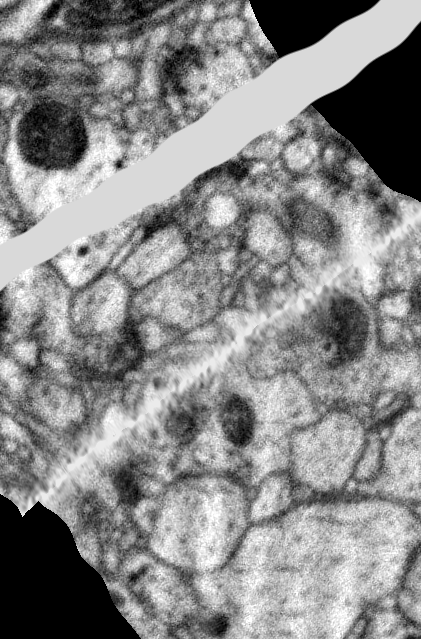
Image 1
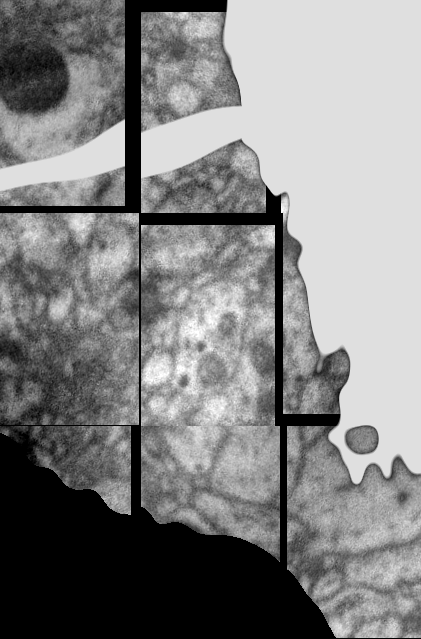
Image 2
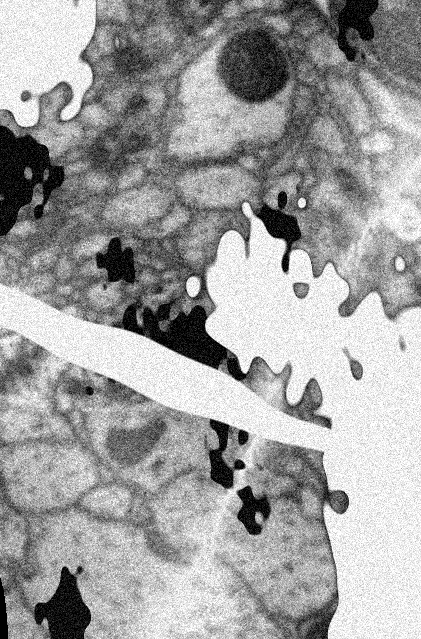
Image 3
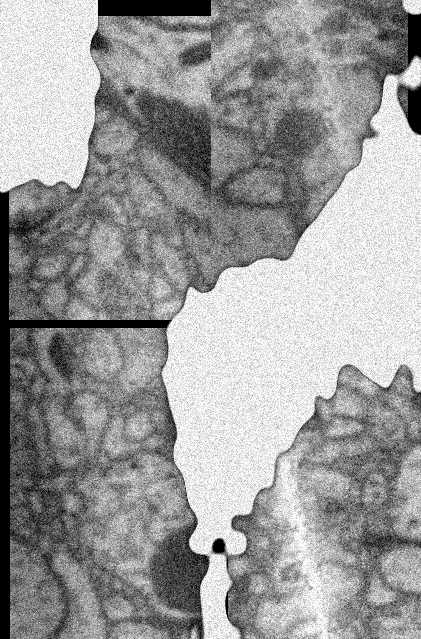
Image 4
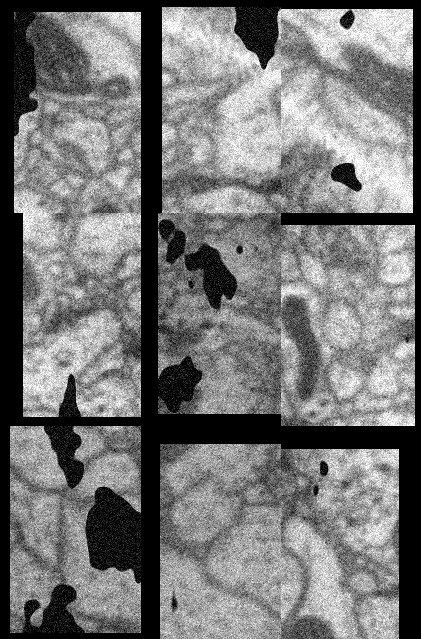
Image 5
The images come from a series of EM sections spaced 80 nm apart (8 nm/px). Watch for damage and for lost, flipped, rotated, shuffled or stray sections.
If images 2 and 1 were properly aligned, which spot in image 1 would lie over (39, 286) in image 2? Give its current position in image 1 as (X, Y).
(15, 325)

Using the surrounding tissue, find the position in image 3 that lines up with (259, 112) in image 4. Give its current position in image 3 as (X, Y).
(88, 435)

